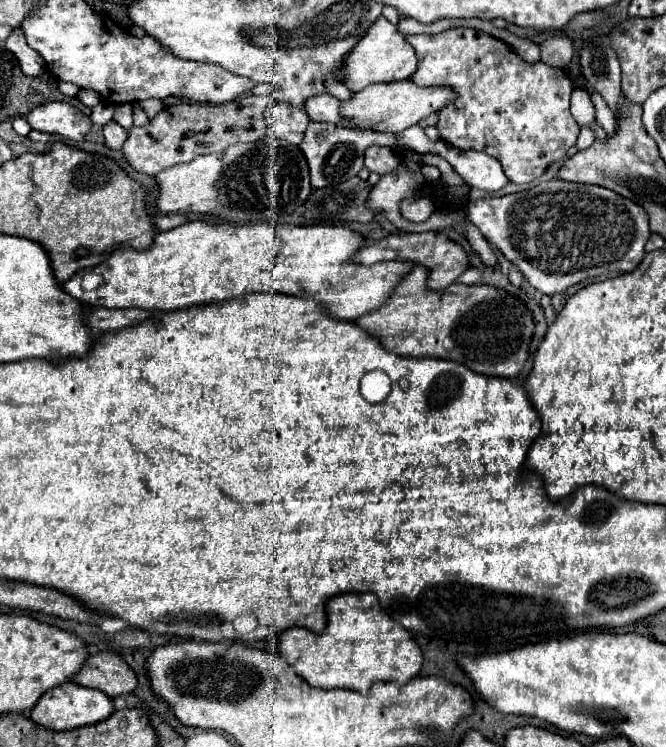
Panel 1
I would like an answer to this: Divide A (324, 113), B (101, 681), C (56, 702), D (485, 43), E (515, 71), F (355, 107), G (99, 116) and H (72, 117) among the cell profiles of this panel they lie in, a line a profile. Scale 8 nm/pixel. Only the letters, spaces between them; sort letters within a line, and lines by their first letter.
A
B
C
D E
F
G
H

